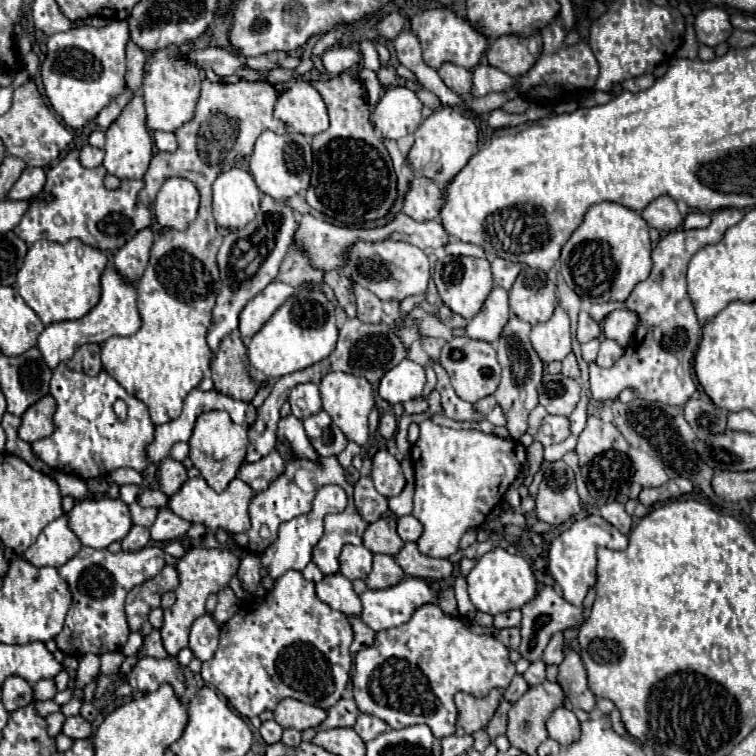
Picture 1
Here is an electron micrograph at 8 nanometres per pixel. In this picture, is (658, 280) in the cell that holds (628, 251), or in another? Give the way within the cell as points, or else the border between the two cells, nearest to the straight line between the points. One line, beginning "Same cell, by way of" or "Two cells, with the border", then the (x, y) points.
Two cells, with the border (624, 302), (624, 300), (628, 299), (628, 296), (631, 296), (634, 288), (650, 276), (653, 268), (651, 255), (653, 247)

